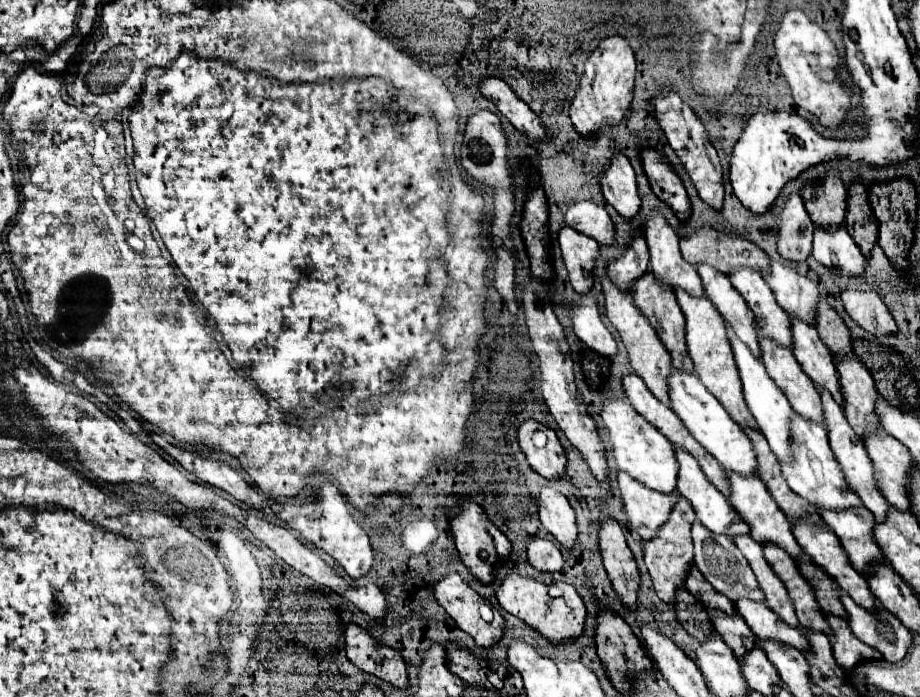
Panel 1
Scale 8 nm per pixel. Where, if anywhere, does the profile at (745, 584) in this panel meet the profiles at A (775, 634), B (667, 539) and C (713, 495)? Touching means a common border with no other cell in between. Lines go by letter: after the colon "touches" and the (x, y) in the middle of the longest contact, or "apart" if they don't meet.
A: touches (750, 599)
B: touches (692, 542)
C: touches (712, 531)

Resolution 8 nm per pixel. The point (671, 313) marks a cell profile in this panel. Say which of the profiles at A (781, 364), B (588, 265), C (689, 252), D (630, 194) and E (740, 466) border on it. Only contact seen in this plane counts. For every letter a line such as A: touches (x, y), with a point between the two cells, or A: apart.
A: apart
B: apart
C: apart
D: apart
E: touches (683, 371)

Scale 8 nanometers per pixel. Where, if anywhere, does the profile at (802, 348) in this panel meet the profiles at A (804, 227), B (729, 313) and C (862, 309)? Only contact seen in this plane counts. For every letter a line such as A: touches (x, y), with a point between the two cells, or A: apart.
A: apart
B: apart
C: apart

